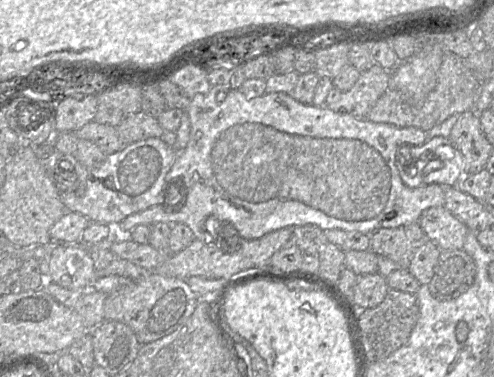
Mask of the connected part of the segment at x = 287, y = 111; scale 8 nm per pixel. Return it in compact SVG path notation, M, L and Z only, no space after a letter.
M212 86L207 93L195 94L191 97L186 112L191 124L189 141L182 151L177 152L173 166L165 177L167 184L173 184L170 189L182 185L186 190L186 196L172 199L170 192L168 192L167 204L154 205L141 212L129 215L119 224L116 233L127 235L138 225L153 225L155 223L168 223L172 225L183 223L191 229L195 239L208 239L206 220L208 218L218 218L220 221L231 221L242 240L254 240L275 230L305 225L315 225L323 231L340 229L370 235L380 228L396 228L418 222L424 210L434 206L444 206L446 191L444 186L432 183L410 188L403 183L398 165L396 165L397 153L398 155L406 153L410 150L409 146L422 145L427 141L427 133L420 128L399 127L388 123L372 122L366 118L358 118L351 114L335 112L325 105L303 104L295 100L291 95L282 92L265 93L258 97L247 97L240 89L223 86Z

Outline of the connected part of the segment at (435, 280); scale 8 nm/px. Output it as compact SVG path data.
M463 249L443 250L428 288L437 300L453 300L472 287L476 275L475 261L467 252Z

